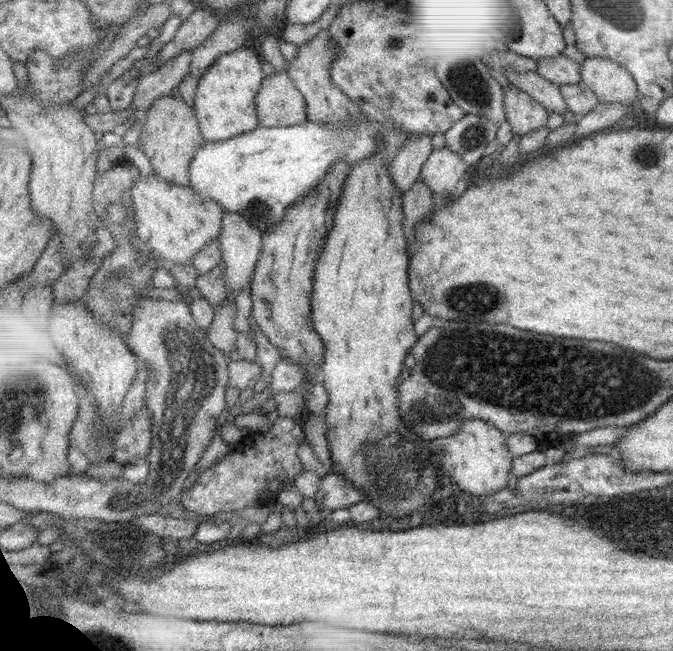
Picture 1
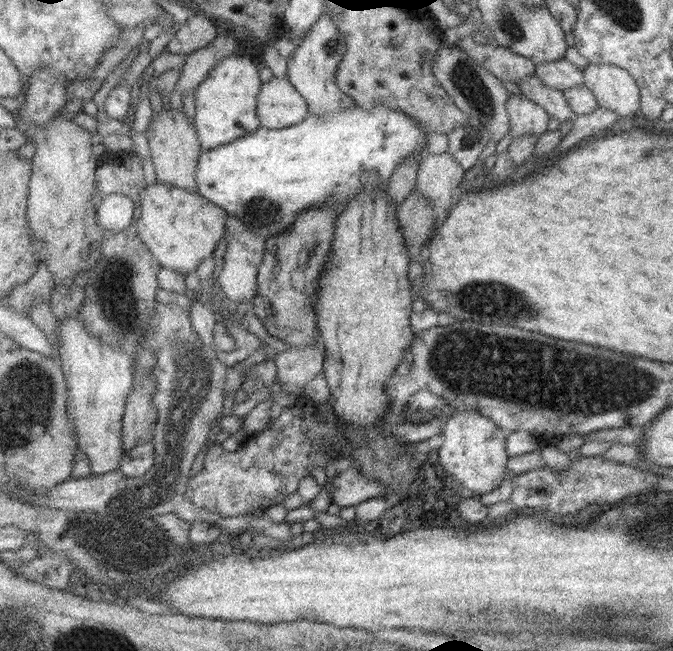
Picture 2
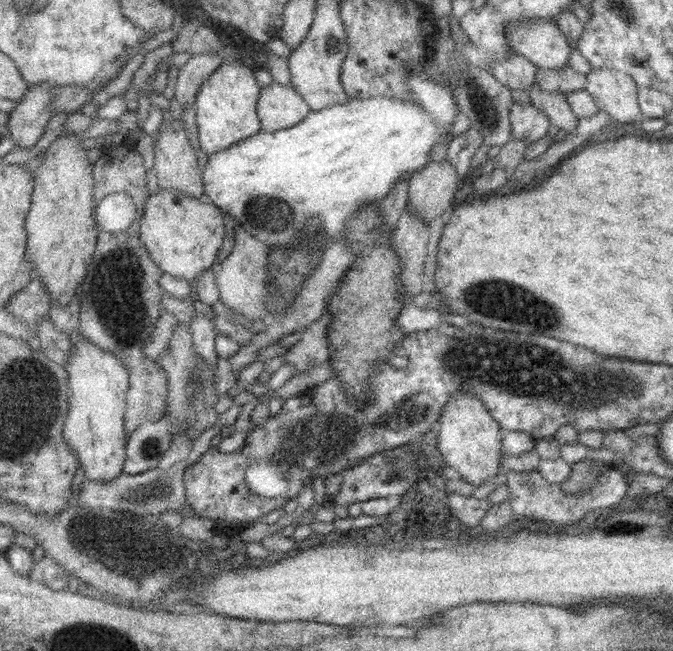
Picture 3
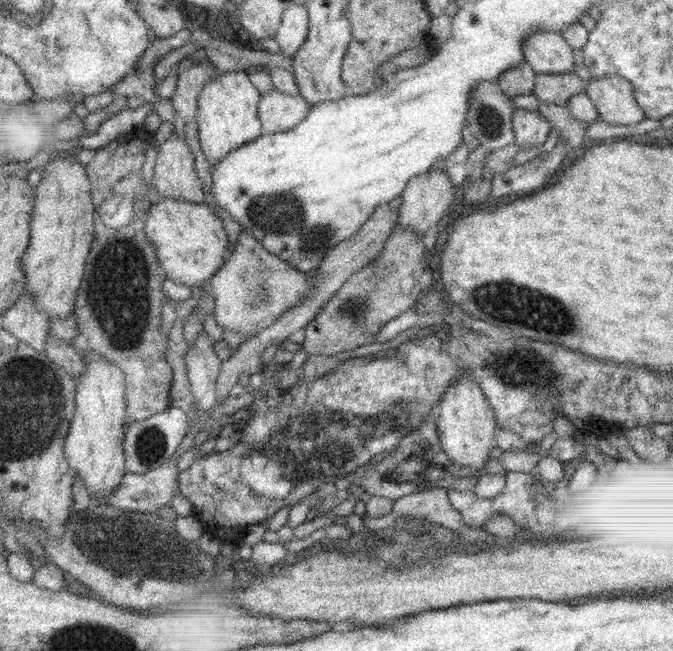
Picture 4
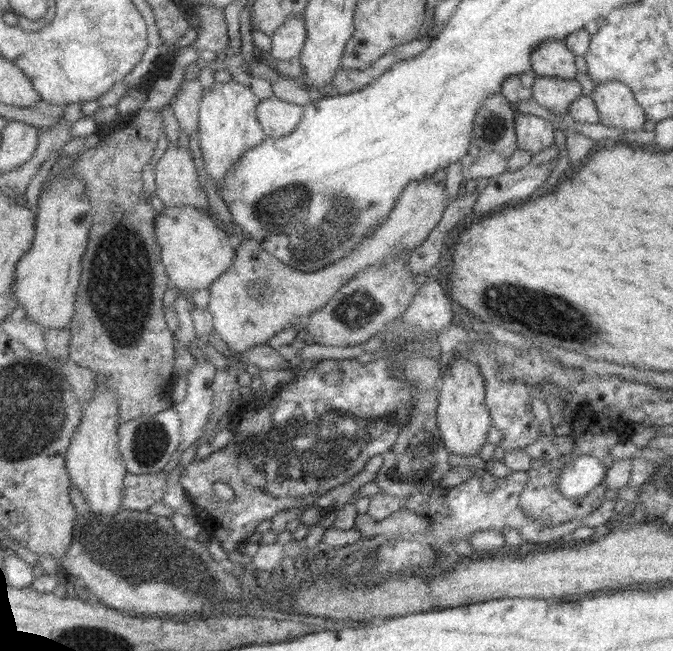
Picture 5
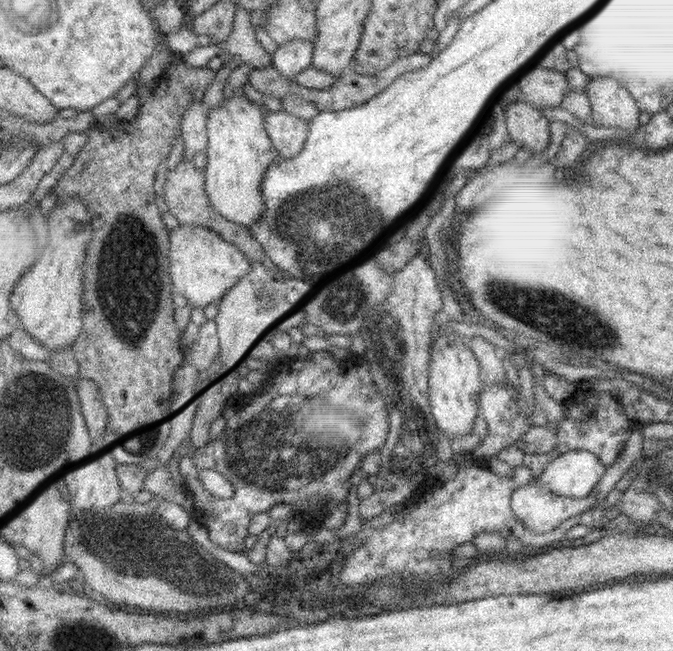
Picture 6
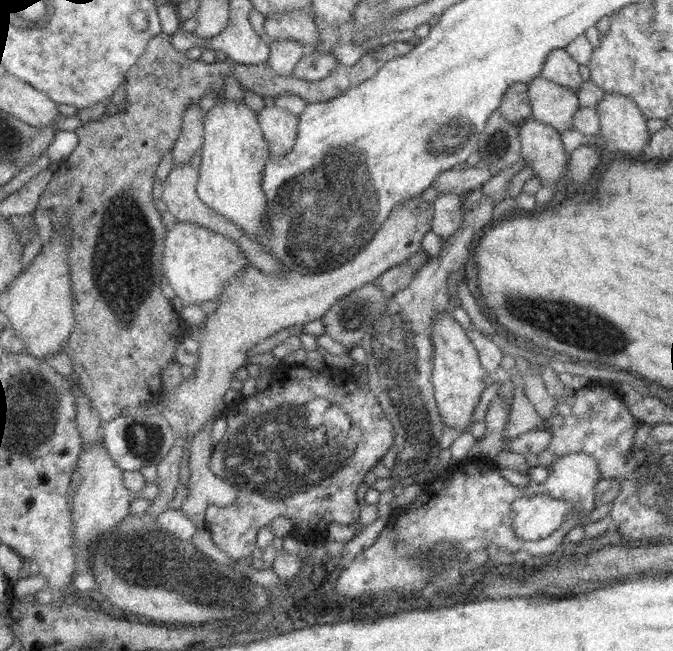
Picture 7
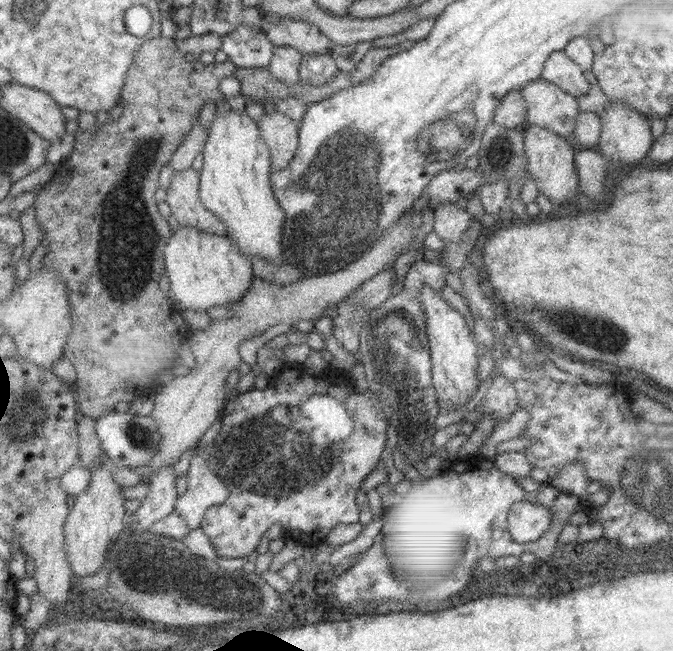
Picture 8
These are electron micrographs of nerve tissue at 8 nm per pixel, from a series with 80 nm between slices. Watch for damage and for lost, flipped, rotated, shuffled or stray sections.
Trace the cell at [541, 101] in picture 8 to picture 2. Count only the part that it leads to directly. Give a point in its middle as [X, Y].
[560, 74]

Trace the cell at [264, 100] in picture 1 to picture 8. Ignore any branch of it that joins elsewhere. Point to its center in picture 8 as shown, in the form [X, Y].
[283, 134]

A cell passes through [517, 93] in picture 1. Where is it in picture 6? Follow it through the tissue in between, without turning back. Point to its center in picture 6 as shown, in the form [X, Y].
[527, 128]

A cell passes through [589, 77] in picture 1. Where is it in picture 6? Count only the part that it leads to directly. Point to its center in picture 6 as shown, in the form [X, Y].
[610, 104]

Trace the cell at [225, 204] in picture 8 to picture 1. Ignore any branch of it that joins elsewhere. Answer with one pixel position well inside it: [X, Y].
[226, 104]

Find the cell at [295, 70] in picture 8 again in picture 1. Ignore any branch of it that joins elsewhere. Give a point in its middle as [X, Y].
[307, 5]

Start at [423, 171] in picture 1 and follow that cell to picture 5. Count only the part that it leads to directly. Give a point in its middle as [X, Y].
[255, 300]

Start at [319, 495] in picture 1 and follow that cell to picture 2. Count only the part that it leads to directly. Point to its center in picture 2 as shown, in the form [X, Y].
[348, 489]

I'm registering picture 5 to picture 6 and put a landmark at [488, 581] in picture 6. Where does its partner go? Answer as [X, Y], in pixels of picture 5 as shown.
[491, 584]

